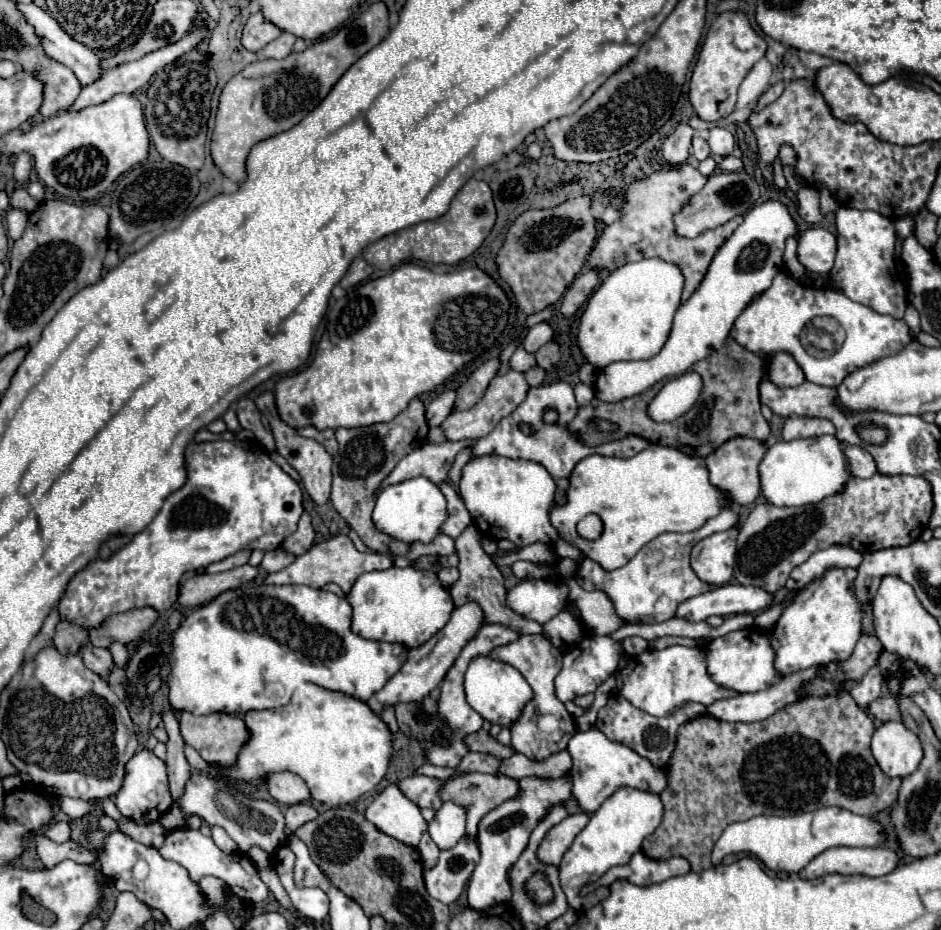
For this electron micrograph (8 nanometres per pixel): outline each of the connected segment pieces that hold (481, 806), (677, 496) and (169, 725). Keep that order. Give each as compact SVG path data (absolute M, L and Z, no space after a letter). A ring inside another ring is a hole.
M467 774L445 782L439 788L441 800L453 800L467 808L467 834L475 838L479 820L499 806L501 802L513 798L519 784L503 774Z
M649 444L633 458L593 454L581 460L571 476L567 502L551 510L551 522L563 540L569 540L587 558L611 572L625 566L659 534L693 532L731 506L727 492L709 482L703 458L687 456L677 448ZM587 514L597 514L603 522L603 532L597 540L585 540L577 534L575 526Z
M169 710L163 714L163 722L165 722L165 730L167 730L167 770L169 770L169 788L173 794L173 800L177 802L177 798L183 792L183 786L187 782L187 778L191 776L191 766L185 758L185 742L179 730L179 720L175 716L175 710Z

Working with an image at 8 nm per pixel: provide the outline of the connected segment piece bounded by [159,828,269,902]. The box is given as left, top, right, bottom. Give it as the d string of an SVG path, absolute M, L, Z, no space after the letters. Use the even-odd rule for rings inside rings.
M175 828L175 830L167 832L165 842L159 848L159 854L165 856L167 860L173 860L173 862L181 864L189 872L189 878L193 882L199 882L203 876L217 876L217 878L227 882L231 894L243 896L243 900L261 902L261 900L265 900L269 896L269 890L261 882L259 872L257 872L255 864L251 862L251 858L247 858L245 854L225 854L223 850L219 850L215 846L215 842L211 838L203 836L199 830Z

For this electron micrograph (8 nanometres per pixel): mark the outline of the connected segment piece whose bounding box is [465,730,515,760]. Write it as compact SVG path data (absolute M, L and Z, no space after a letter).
M485 730L475 732L473 736L467 736L465 742L469 744L469 750L491 754L491 756L495 756L497 760L505 760L505 758L509 758L509 756L515 754L515 750L513 750L511 746L501 744L497 738L493 738L493 736L491 736L489 732L485 732Z

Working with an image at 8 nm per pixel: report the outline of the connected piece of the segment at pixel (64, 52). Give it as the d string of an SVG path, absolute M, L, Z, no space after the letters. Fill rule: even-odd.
M17 4L17 8L25 14L29 24L35 26L37 36L41 36L41 40L43 40L45 52L53 60L69 66L83 86L97 80L97 76L99 76L99 58L85 44L71 38L57 24L57 20L51 18L39 6L35 6L35 4Z

